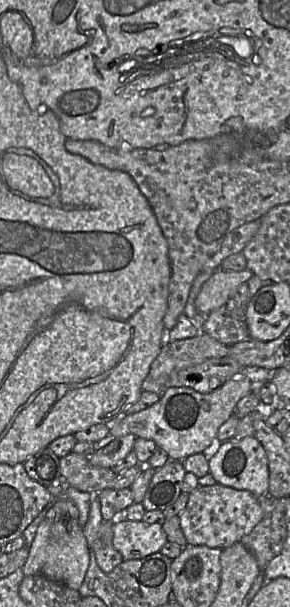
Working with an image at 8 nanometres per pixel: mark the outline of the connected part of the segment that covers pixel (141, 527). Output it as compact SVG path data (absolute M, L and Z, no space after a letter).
M114 521L113 546L124 560L142 559L157 553L167 541L160 522Z

